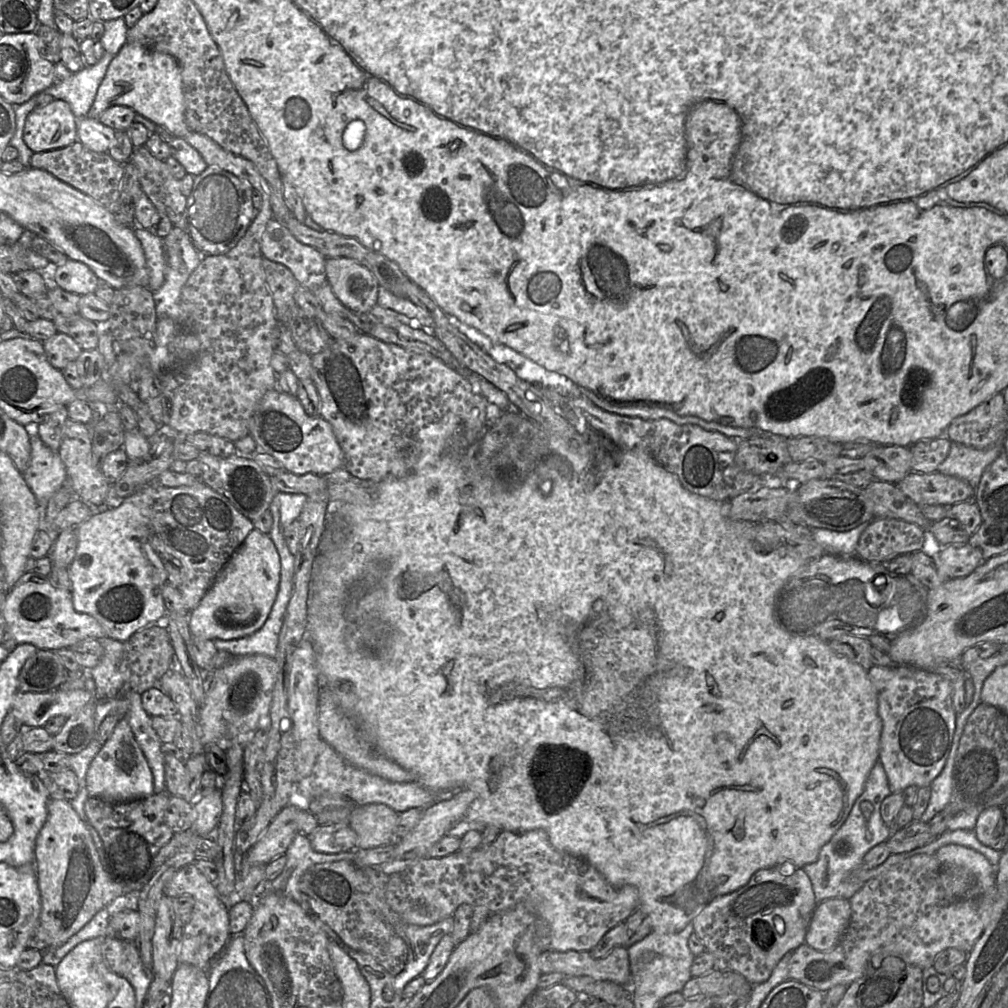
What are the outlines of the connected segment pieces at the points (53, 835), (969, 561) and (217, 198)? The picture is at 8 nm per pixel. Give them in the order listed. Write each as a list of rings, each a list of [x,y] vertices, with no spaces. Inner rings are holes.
[[[50,799],[47,809],[46,822],[36,839],[34,859],[41,898],[40,925],[45,927],[50,938],[50,946],[46,950],[53,950],[79,932],[101,909],[128,893],[120,884],[113,881],[104,869],[92,836],[70,801]]]
[[[968,543],[945,547],[932,558],[938,575],[945,581],[966,577],[985,562],[981,550]]]
[[[208,165],[202,173],[194,176],[191,192],[187,196],[185,218],[187,233],[202,255],[224,254],[245,235],[257,213],[252,202],[253,191],[247,180],[216,165]]]

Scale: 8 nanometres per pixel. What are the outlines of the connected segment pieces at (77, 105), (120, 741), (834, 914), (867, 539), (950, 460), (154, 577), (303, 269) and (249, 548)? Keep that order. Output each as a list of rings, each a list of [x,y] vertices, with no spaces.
[[[105,51],[97,64],[72,73],[61,84],[53,84],[42,92],[51,95],[54,99],[66,101],[77,119],[87,117],[113,57],[114,55]]]
[[[126,716],[118,722],[112,735],[92,761],[87,772],[86,787],[89,796],[111,803],[140,800],[154,794],[153,773]]]
[[[829,898],[819,903],[813,913],[805,942],[818,951],[833,949],[847,929],[851,919],[850,901]]]
[[[874,518],[860,535],[855,556],[869,563],[887,563],[903,554],[921,550],[925,531],[915,524],[892,518]]]
[[[1003,441],[981,450],[951,442],[949,454],[937,472],[963,479],[976,489],[986,468],[1002,451]]]
[[[139,490],[105,511],[94,512],[76,528],[76,534],[78,545],[69,567],[69,575],[72,584],[72,603],[77,612],[94,617],[103,627],[106,637],[121,642],[127,641],[139,630],[166,619],[168,612],[162,597],[162,589],[167,583],[167,572],[150,544],[152,530],[148,495]]]
[[[274,217],[267,223],[261,239],[262,255],[285,265],[300,285],[315,291],[327,281],[326,257],[314,247],[298,241]]]
[[[254,528],[233,553],[200,603],[189,614],[193,638],[238,639],[259,630],[267,620],[280,583],[280,556],[269,534]]]

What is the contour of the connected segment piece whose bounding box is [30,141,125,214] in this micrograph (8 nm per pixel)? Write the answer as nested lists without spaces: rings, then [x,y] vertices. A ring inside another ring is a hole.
[[[81,142],[60,149],[33,153],[30,166],[49,172],[59,180],[92,197],[112,213],[119,211],[120,184],[125,163],[115,161],[108,152],[95,152]]]

